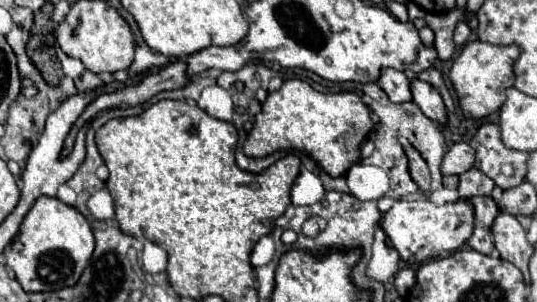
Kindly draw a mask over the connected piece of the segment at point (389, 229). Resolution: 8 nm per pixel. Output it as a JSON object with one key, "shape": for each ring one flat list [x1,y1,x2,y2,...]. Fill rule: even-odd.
{"shape":[[397,200,381,220,387,242,399,252,407,264,419,264,429,258,443,258,459,250,473,232,473,206,467,200,437,206,431,200]]}

